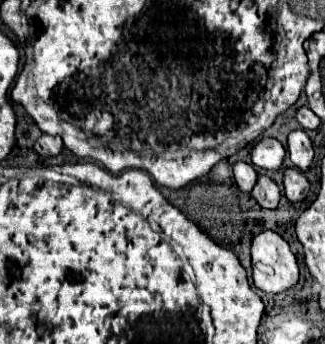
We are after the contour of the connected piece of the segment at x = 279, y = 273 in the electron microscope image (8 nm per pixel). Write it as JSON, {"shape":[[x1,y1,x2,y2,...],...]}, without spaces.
{"shape":[[260,232,252,240,252,270,254,270,254,286,262,292,280,294,292,288,298,278,298,262,292,254,288,242,272,232]]}

